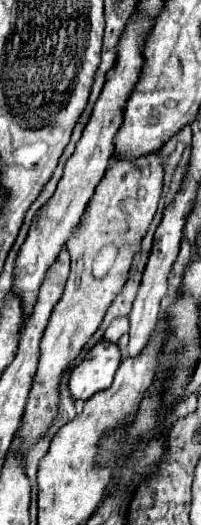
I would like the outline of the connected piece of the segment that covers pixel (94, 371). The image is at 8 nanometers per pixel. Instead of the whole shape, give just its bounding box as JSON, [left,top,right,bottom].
[69,342,123,400]

